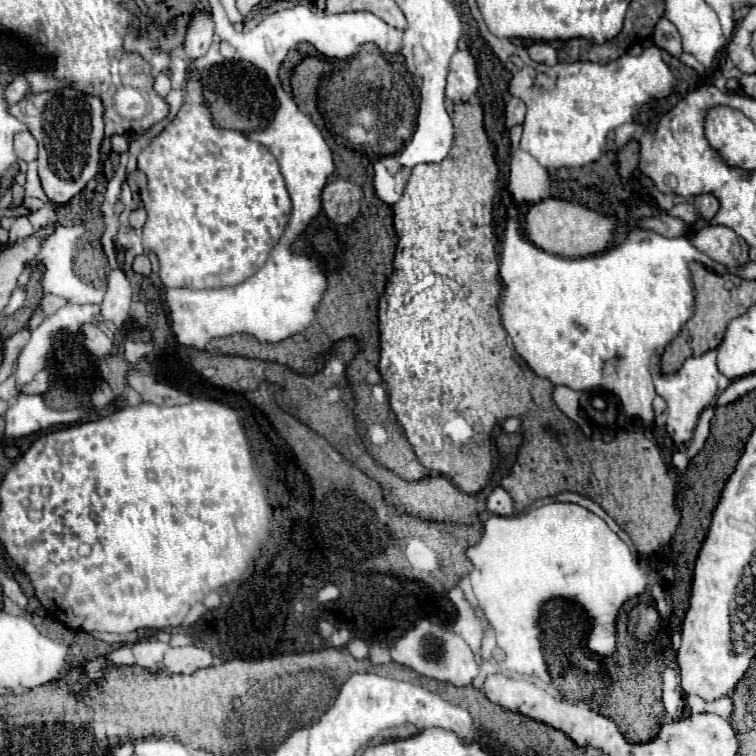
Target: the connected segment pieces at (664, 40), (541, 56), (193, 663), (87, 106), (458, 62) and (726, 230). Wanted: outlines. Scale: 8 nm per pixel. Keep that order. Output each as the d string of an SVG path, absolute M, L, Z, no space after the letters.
M662 17L654 29L654 43L660 47L660 49L666 49L672 57L680 57L682 55L682 43L680 43L680 37L678 37L678 31L674 29L674 25Z
M532 43L528 47L528 53L536 63L544 63L544 65L556 65L558 63L556 51L548 43Z
M186 645L186 647L170 647L164 655L164 667L172 673L192 673L202 667L210 667L214 657L208 649Z
M74 87L26 95L10 105L10 113L26 123L28 131L38 141L38 175L46 195L62 205L78 195L98 173L100 145L104 139L104 105L100 97L86 95Z
M458 49L450 61L446 97L454 103L466 103L478 89L476 63L468 49Z
M706 225L692 235L692 243L702 249L702 253L706 253L712 261L724 267L746 267L750 261L748 243L730 227Z

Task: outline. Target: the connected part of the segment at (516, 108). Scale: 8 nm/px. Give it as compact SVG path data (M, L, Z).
M510 97L510 101L506 103L506 127L514 127L520 125L524 121L524 113L526 113L526 105L518 99L518 97Z

